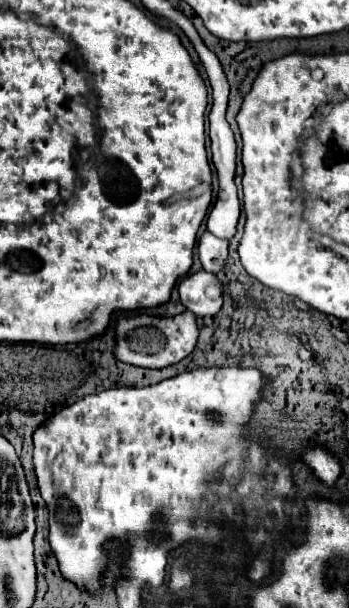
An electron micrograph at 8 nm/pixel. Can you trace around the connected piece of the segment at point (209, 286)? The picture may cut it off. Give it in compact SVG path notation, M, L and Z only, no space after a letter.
M199 270L179 282L181 304L195 316L215 316L223 304L223 284L215 274Z

